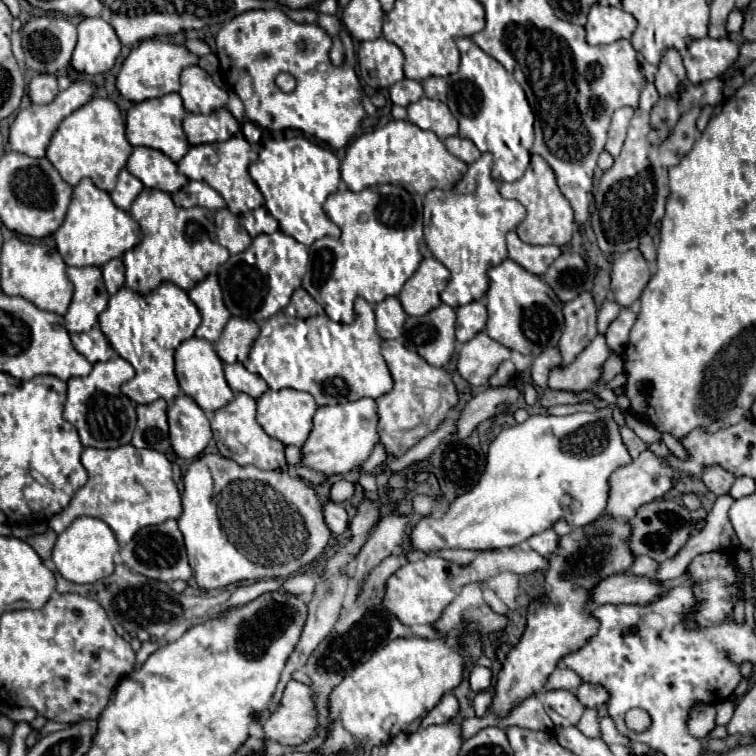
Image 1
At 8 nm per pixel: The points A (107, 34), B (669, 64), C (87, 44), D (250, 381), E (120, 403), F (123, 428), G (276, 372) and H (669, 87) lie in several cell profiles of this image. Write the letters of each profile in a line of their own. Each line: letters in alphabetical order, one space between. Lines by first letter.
A C
B H
D
E F
G

